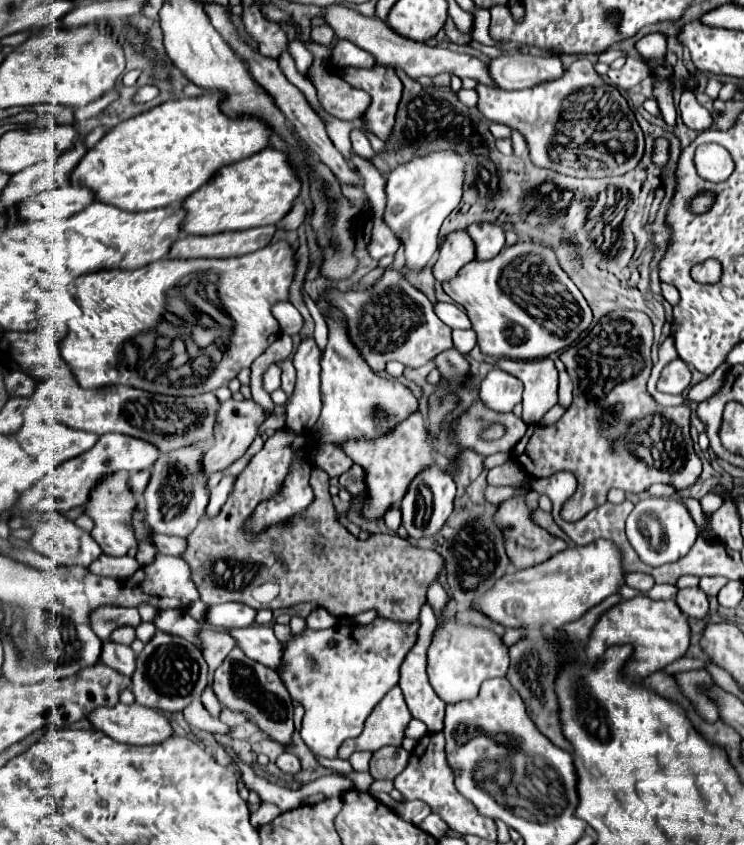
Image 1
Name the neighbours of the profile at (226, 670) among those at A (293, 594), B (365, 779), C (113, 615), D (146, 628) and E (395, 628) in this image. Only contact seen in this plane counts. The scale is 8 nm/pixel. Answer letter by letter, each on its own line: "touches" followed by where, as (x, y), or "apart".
A: apart
B: apart
C: apart
D: apart
E: touches (284, 685)

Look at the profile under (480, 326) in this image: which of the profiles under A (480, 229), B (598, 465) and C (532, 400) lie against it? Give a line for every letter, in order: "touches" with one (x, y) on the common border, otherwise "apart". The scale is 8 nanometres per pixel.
A: touches (492, 257)
B: touches (574, 343)
C: touches (521, 359)

